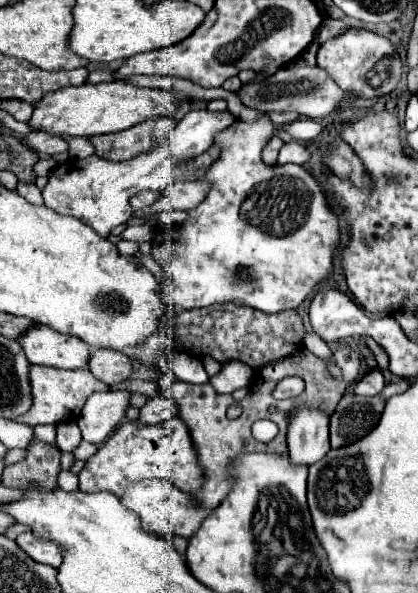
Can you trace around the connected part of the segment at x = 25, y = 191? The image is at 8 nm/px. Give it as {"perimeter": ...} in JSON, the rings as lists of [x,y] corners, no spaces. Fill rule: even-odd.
{"perimeter":[[[18,182],[18,194],[22,196],[22,198],[26,198],[28,202],[32,202],[32,204],[36,204],[36,206],[40,206],[40,204],[44,204],[42,202],[42,192],[38,190],[38,186],[36,184],[24,184],[24,182]]]}

